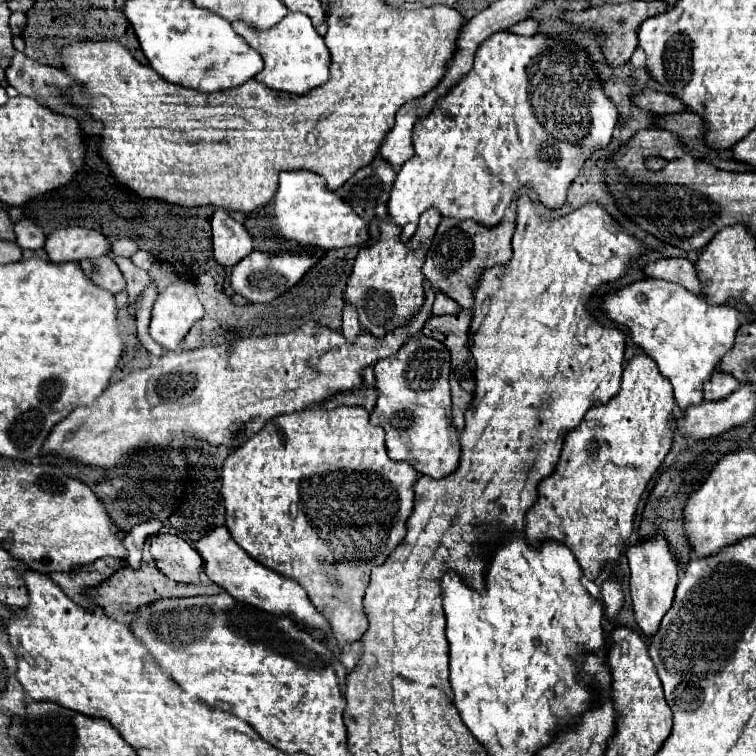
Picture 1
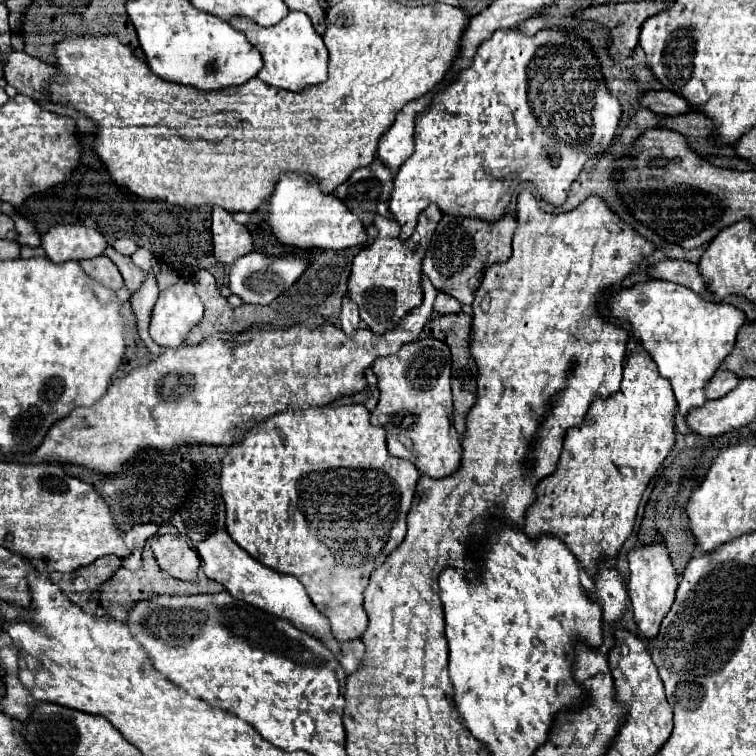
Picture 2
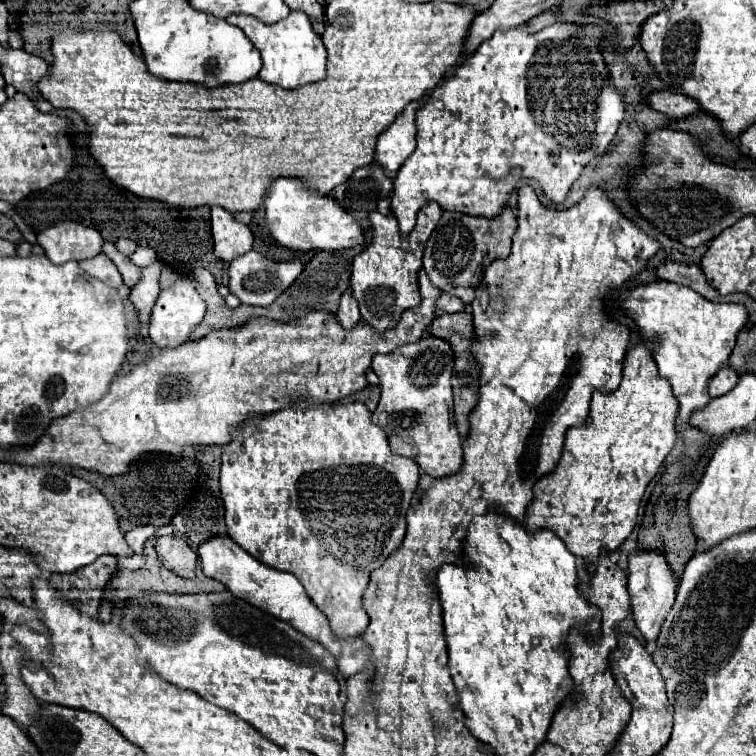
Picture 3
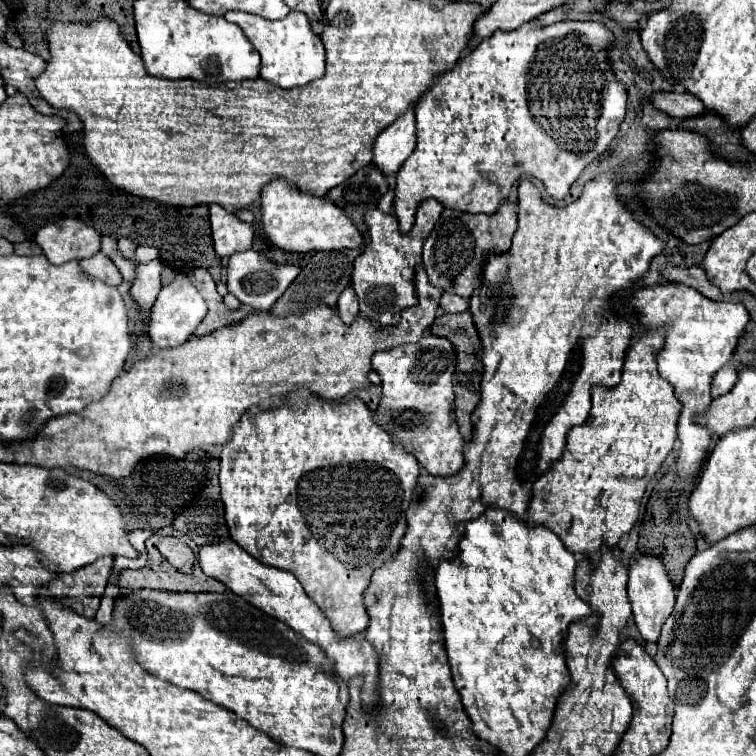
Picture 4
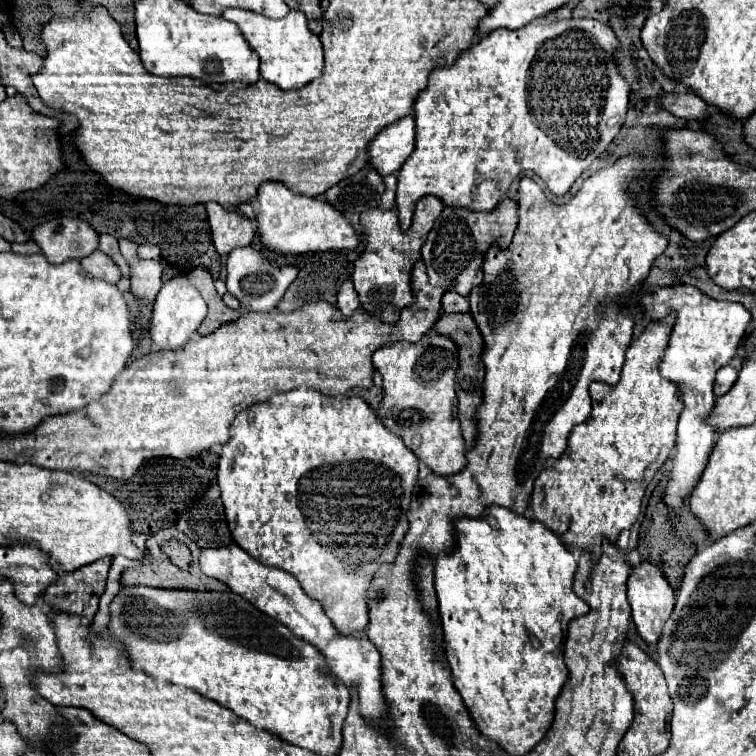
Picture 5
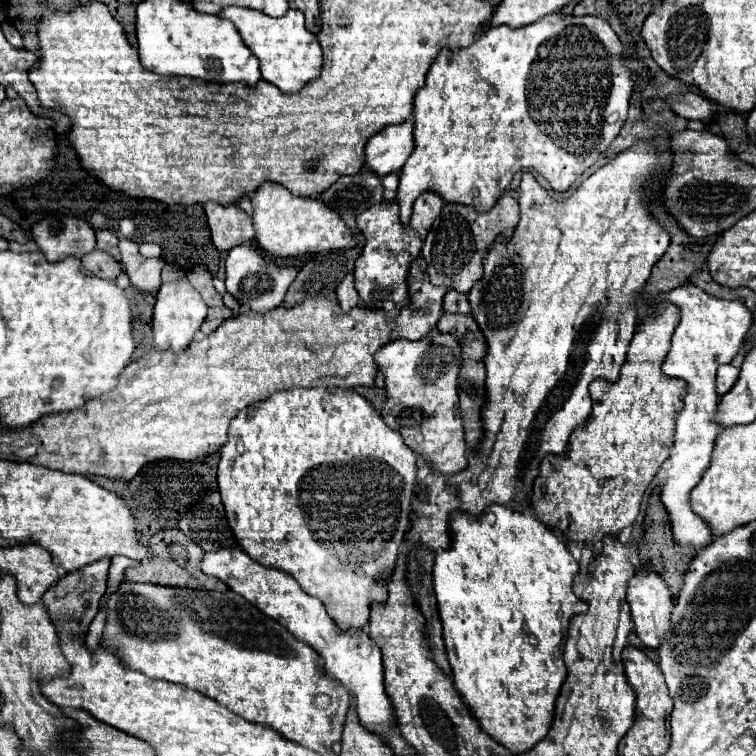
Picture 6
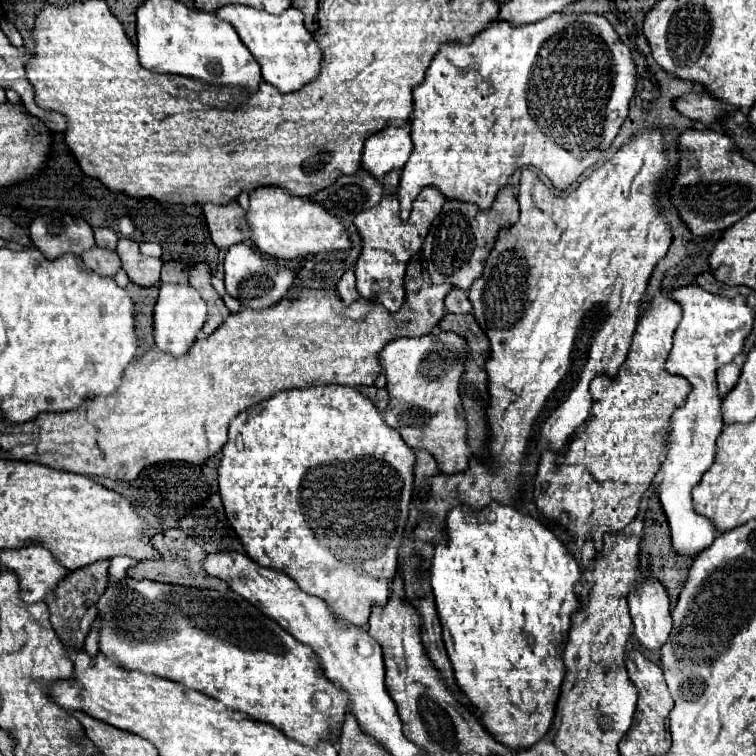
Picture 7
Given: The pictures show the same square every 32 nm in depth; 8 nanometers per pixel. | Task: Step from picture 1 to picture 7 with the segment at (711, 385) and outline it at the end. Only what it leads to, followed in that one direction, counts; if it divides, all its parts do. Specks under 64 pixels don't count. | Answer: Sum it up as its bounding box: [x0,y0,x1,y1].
[718,362,742,398]

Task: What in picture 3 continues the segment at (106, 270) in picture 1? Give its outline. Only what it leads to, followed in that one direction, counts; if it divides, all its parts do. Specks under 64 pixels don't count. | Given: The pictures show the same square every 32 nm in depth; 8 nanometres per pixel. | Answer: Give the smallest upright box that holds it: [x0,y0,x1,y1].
[80,254,122,288]

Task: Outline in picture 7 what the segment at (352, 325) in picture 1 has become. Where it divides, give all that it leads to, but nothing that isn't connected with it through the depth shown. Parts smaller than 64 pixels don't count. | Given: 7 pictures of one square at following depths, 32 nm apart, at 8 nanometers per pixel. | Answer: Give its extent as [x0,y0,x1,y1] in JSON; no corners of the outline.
[336,266,358,304]

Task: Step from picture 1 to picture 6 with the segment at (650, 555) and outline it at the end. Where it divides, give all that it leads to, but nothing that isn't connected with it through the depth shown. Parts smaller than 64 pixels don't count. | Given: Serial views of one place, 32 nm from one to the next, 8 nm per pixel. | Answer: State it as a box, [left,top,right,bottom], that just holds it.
[628,570,672,650]

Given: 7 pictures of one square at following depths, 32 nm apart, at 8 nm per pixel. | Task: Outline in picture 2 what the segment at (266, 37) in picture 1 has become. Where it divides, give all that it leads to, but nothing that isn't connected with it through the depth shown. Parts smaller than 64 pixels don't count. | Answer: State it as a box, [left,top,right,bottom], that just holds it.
[230,12,328,90]

